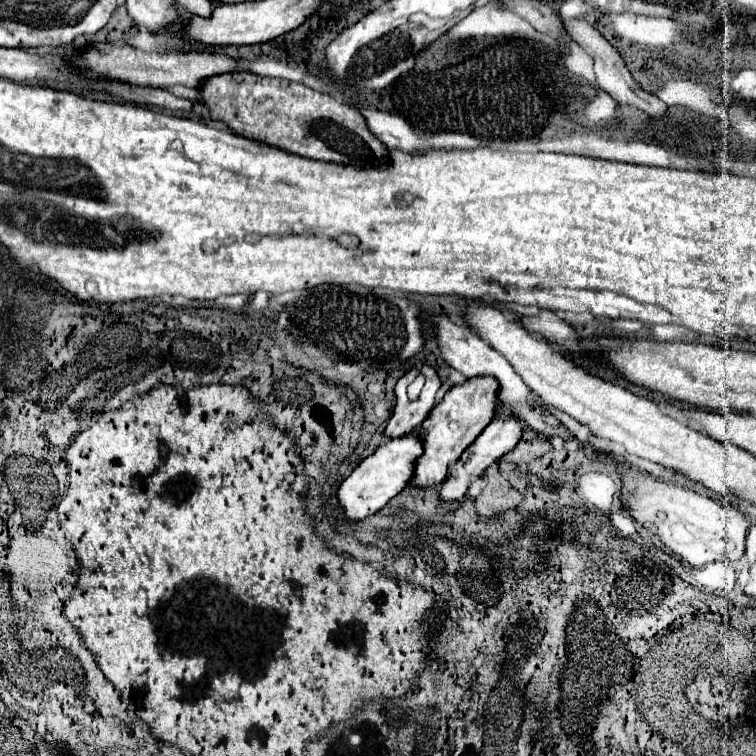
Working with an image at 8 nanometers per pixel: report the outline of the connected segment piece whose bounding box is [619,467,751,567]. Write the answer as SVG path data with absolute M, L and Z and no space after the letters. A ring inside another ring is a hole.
M621 467L621 507L649 533L659 535L669 551L669 543L679 545L683 563L689 567L701 567L711 561L739 561L745 555L745 535L751 525L749 517L735 505L723 507L705 495L665 483L647 475L635 467Z

